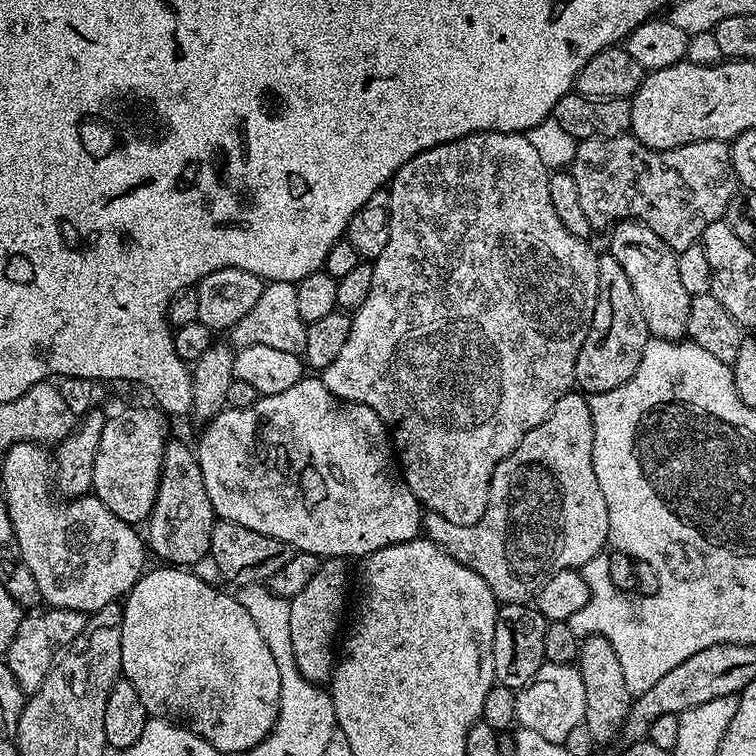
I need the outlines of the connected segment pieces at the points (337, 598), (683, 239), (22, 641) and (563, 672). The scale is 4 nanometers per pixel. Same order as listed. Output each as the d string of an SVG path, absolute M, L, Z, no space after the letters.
M324 558L320 560L320 568L306 582L302 591L290 601L290 642L294 642L294 658L298 662L298 670L305 680L313 686L320 686L320 683L331 681L334 671L334 665L337 663L338 640L336 644L336 635L340 632L340 623L344 620L344 607L348 604L348 583L352 576L348 573L349 561L344 558Z
M631 134L614 138L590 138L577 143L570 171L578 186L582 210L586 210L593 222L619 222L625 218L639 220L641 224L650 226L650 230L654 230L654 234L658 234L658 238L662 238L662 242L666 242L666 246L670 246L677 254L686 250L686 246L697 243L710 222L724 219L726 206L738 192L732 149L723 140L690 142L686 146L659 152L657 148L638 142Z
M49 607L47 611L40 612L37 616L25 615L20 622L18 634L14 634L6 653L8 668L25 694L39 690L42 682L51 672L52 665L56 663L65 648L75 644L76 639L84 633L86 627L86 616L83 612L54 607Z
M545 662L529 684L516 692L516 718L519 727L535 730L555 744L563 744L566 734L574 726L584 723L586 714L586 686L582 686L579 667Z

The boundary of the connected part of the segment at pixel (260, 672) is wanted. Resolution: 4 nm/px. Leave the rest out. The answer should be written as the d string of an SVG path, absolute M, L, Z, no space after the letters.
M160 566L145 571L144 575L136 581L131 592L123 601L124 617L120 623L120 645L122 646L122 658L120 659L120 671L123 679L130 681L134 690L138 690L138 698L142 702L145 713L152 718L177 718L181 716L183 723L191 731L195 732L201 740L208 740L218 750L226 754L242 754L258 742L267 738L272 727L276 724L276 719L280 713L280 679L278 678L278 666L274 663L274 654L270 654L266 641L262 639L262 634L258 634L258 626L254 626L254 618L246 614L246 606L242 606L235 595L223 592L220 588L215 588L212 584L207 584L200 576L195 576L195 571L185 570L180 566Z

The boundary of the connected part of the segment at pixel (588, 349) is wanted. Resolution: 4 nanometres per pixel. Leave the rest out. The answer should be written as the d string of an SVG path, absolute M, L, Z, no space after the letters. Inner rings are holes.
M611 254L600 256L598 274L616 276L616 342L608 342L610 338L594 340L594 334L586 334L586 342L582 342L582 350L576 363L575 387L585 394L614 390L628 381L638 370L642 350L646 350L650 333L646 326L646 318L642 318L642 306L638 306L638 298L634 294L634 286L630 286L630 278L626 278L626 270ZM616 344L616 350L612 350Z

